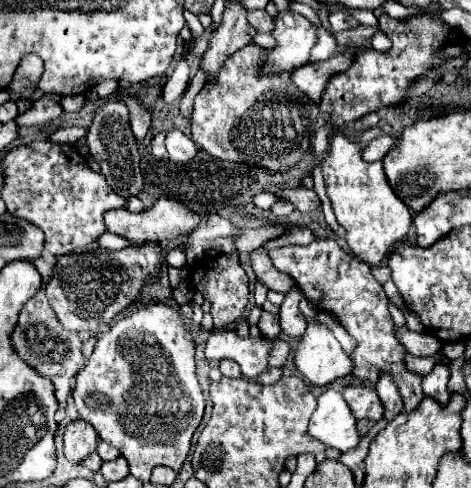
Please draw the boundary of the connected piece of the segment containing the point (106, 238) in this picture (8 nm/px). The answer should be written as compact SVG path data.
M106 231L106 233L102 233L102 235L100 235L98 245L100 245L100 247L106 247L106 249L122 249L122 247L126 247L126 245L134 245L134 243L124 241L122 237L118 237L118 235L114 235L114 233Z

